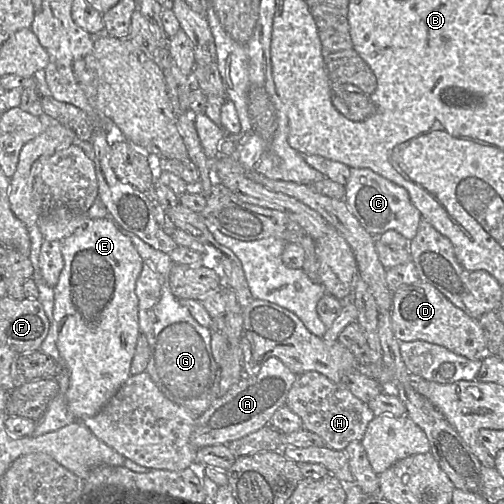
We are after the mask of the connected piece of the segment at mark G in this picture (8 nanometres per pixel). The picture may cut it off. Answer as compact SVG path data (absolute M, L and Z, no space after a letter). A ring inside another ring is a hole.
M125 231L142 258L143 267L137 279L135 293L138 298L138 323L149 346L149 361L146 373L159 390L172 402L186 408L196 417L201 416L220 396L221 368L211 349L211 331L201 326L182 306L170 289L170 271L174 264L170 254L151 247L135 234Z

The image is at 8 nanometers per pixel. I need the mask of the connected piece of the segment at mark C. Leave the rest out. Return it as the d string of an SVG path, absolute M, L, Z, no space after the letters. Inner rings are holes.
M353 168L346 186L344 200L362 227L375 238L387 230L395 230L411 241L422 220L407 190L369 168Z

